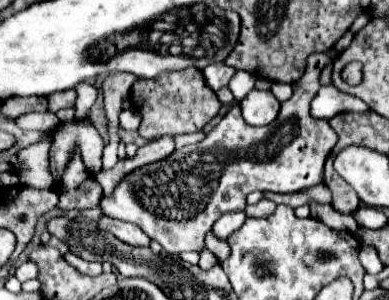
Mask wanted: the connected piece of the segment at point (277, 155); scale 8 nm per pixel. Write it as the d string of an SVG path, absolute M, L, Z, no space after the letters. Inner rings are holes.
M330 49L326 53L314 53L308 57L306 73L298 83L294 83L294 95L284 101L286 103L286 129L284 123L274 121L266 127L250 127L240 113L240 105L232 105L230 111L222 117L222 121L206 135L204 141L196 145L186 145L182 149L176 149L170 157L144 165L140 169L134 169L128 173L112 191L110 197L102 197L100 209L104 215L136 223L150 239L158 241L164 251L168 253L182 253L182 251L196 251L200 253L204 249L204 235L212 229L214 221L228 213L228 211L240 211L246 207L246 197L252 191L272 191L272 193L300 193L304 189L310 189L318 183L322 183L324 175L324 163L332 151L332 147L338 141L336 131L330 127L326 119L314 119L310 115L310 101L320 89L320 71L326 63L336 59L336 51ZM164 217L192 217L192 219L164 219Z

